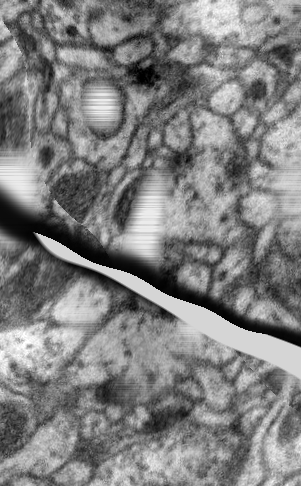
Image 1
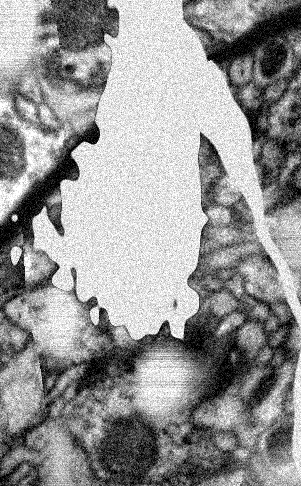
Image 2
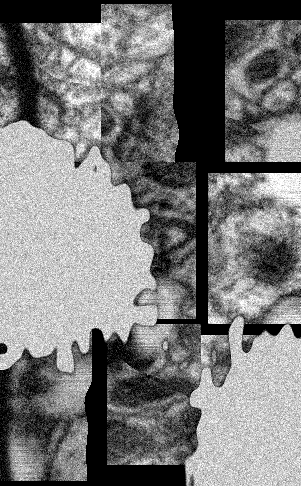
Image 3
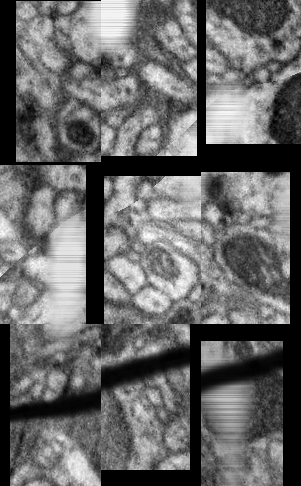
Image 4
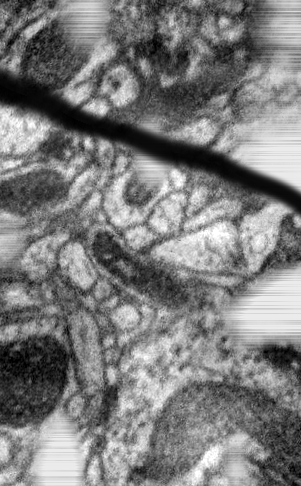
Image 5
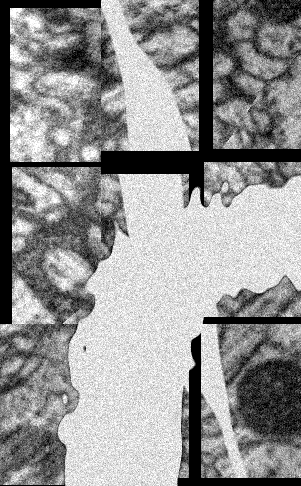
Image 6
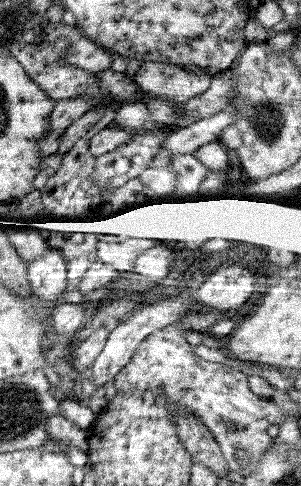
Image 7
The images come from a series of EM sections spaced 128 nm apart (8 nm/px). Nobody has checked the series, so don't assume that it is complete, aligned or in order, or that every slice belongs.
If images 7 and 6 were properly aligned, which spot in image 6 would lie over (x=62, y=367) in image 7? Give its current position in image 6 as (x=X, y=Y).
(x=234, y=355)

